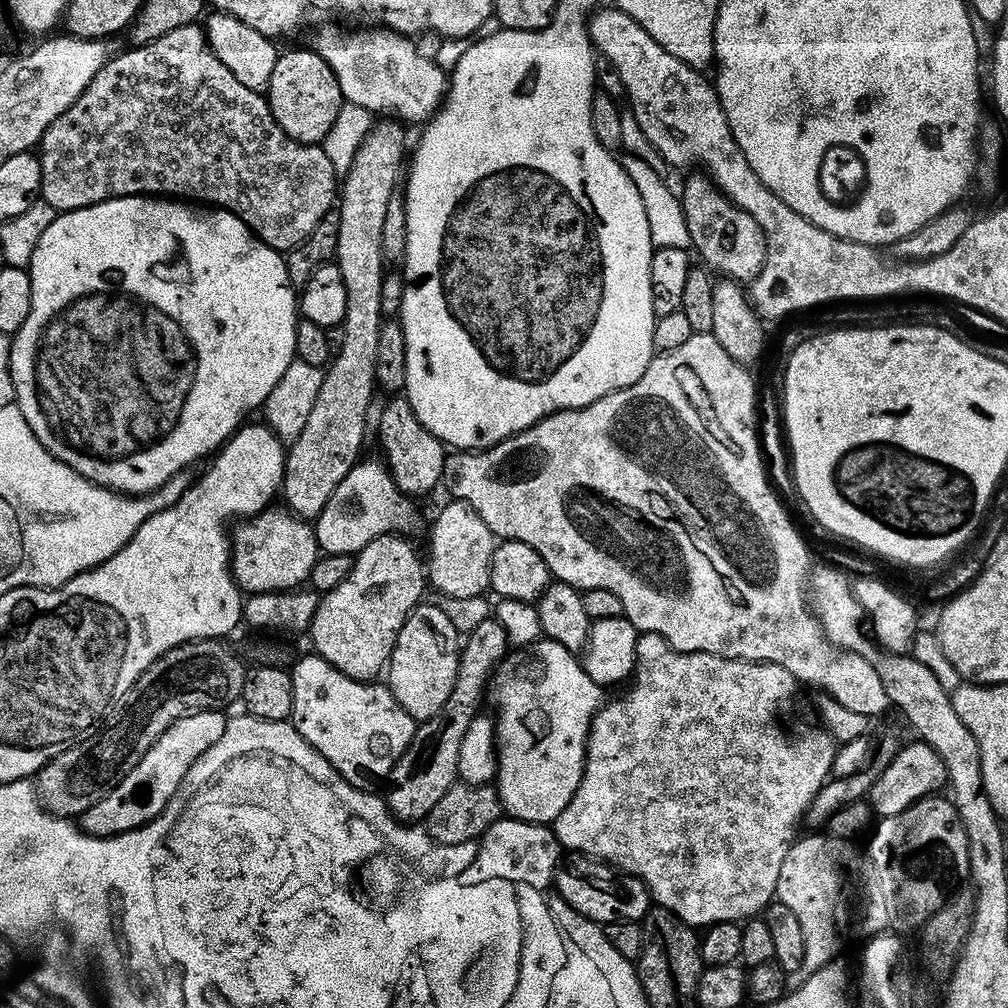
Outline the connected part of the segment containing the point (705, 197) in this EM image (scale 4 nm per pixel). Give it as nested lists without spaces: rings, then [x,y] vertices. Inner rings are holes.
[[[692,174],[689,176],[692,177],[685,182],[684,192],[679,193],[679,198],[682,214],[686,214],[686,226],[690,229],[690,238],[695,255],[697,257],[700,255],[705,260],[701,261],[713,273],[719,274],[721,277],[737,282],[756,280],[760,271],[764,269],[766,246],[768,245],[766,234],[762,234],[762,226],[758,226],[758,222],[754,222],[754,218],[750,218],[750,214],[746,214],[746,210],[742,210],[737,204],[733,204],[730,198],[723,196],[719,188],[708,179],[707,175]]]

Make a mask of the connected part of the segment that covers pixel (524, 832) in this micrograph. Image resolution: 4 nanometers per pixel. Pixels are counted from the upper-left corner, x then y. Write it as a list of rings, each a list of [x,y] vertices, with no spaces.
[[[501,818],[480,837],[476,844],[474,862],[470,862],[462,880],[465,884],[477,884],[478,882],[490,882],[494,878],[502,878],[514,885],[529,884],[544,890],[547,889],[547,884],[549,887],[553,883],[561,860],[560,843],[549,825]]]

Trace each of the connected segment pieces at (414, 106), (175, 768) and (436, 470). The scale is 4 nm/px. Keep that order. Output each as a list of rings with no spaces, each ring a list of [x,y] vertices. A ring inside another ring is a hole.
[[[324,22],[319,25],[321,28],[316,32],[314,51],[328,63],[330,70],[334,70],[338,78],[338,86],[347,103],[362,106],[367,112],[373,114],[391,114],[409,125],[410,123],[417,124],[417,126],[423,125],[436,115],[436,110],[446,95],[446,72],[431,55],[423,56],[416,49],[415,39],[402,36],[399,32],[383,26],[375,30],[356,30],[360,32],[344,33],[331,28],[328,24],[331,23]]]
[[[220,710],[192,712],[186,718],[178,718],[178,722],[170,725],[158,742],[146,750],[138,766],[134,766],[134,770],[122,778],[119,786],[106,799],[90,806],[90,810],[80,815],[79,827],[89,836],[121,836],[123,832],[140,828],[159,816],[166,802],[174,798],[186,770],[190,770],[190,766],[194,766],[194,762],[198,762],[198,758],[202,758],[202,754],[210,750],[214,742],[218,742],[225,719],[225,713]]]
[[[396,394],[385,402],[380,412],[380,448],[384,451],[382,460],[388,473],[405,496],[424,496],[443,481],[446,445],[418,422],[418,414],[414,414],[414,406],[410,406],[407,395]]]

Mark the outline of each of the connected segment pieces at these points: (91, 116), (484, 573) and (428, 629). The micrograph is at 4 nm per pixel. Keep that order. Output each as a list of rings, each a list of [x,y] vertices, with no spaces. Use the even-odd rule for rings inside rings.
[[[199,23],[178,26],[178,30],[170,30],[162,38],[158,38],[149,44],[132,46],[121,56],[113,55],[102,70],[82,90],[82,94],[58,118],[54,118],[44,137],[38,145],[38,157],[41,162],[41,186],[39,195],[49,203],[57,213],[78,210],[86,206],[94,206],[98,202],[115,200],[118,196],[155,196],[157,198],[179,198],[184,202],[199,202],[204,206],[224,208],[234,213],[255,236],[264,244],[271,246],[274,251],[287,254],[297,248],[302,241],[310,238],[314,226],[322,222],[327,212],[333,211],[338,200],[338,173],[336,167],[326,158],[323,147],[320,144],[300,144],[294,138],[290,138],[278,126],[274,114],[268,105],[267,95],[250,90],[250,86],[242,86],[226,66],[212,53],[208,46],[208,38],[205,29]]]
[[[464,500],[447,501],[448,505],[436,516],[436,521],[432,524],[432,533],[428,536],[428,556],[426,552],[426,580],[432,584],[444,596],[453,596],[456,600],[468,600],[471,596],[480,596],[485,591],[489,591],[490,585],[490,562],[492,552],[496,548],[497,541],[492,532],[482,522],[482,518]]]
[[[421,602],[416,609],[408,613],[402,630],[398,630],[398,638],[394,642],[394,650],[388,659],[386,669],[386,687],[394,694],[394,698],[410,714],[413,720],[429,720],[438,710],[442,710],[446,698],[450,698],[450,690],[454,690],[454,678],[460,661],[461,637],[456,637],[456,624],[436,604]]]

